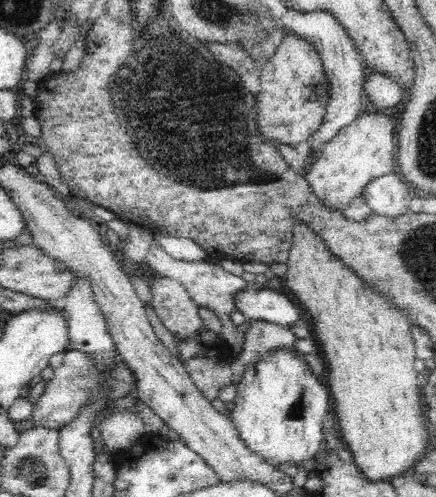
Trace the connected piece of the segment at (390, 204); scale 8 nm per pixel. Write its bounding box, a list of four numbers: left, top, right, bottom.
[362,170,413,216]

